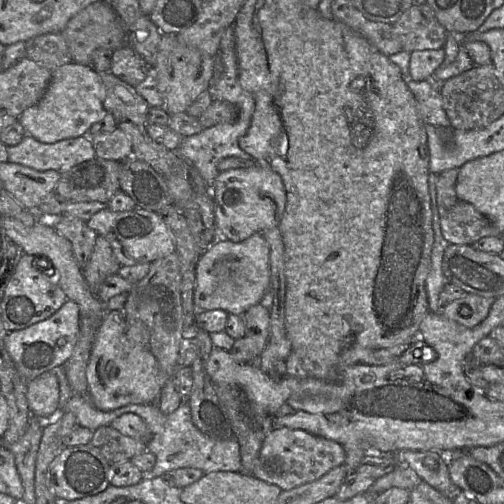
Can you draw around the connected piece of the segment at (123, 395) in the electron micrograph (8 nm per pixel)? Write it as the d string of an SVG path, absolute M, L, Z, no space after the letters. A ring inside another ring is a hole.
M107 310L97 331L86 368L88 396L96 408L111 411L129 404L157 403L162 387L158 383L159 367L148 348L130 342L126 337L127 322L122 310Z

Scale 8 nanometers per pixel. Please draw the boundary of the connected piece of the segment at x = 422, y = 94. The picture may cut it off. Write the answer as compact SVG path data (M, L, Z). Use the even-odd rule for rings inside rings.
M425 79L407 81L407 85L417 101L418 112L425 123L436 127L451 127L437 87L438 83Z

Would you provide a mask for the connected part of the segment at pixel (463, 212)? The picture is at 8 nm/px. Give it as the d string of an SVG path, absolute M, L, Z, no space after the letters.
M445 170L436 181L443 237L452 245L472 245L483 237L501 237L502 233L483 214L456 195L458 170Z

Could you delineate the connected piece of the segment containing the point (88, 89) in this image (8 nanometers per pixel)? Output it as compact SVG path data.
M67 63L52 70L43 97L36 105L25 109L18 117L18 122L26 134L42 143L52 144L69 138L89 137L91 125L100 121L106 113L103 106L105 96L105 87L97 71L91 66Z

